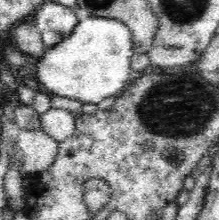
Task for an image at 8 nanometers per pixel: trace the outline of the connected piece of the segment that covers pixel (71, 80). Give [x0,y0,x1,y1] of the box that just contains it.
[36,17,132,104]

